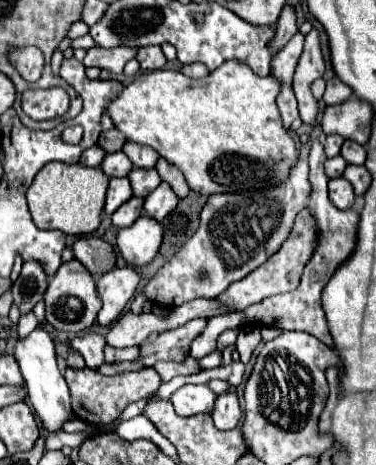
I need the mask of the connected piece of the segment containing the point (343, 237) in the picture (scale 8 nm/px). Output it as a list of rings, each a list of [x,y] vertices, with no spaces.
[[[313,138],[313,146],[311,146],[311,154],[309,154],[309,180],[313,184],[313,194],[311,194],[311,202],[309,208],[315,212],[317,216],[317,224],[319,224],[319,246],[313,254],[313,258],[309,260],[309,264],[305,266],[301,284],[295,292],[291,294],[277,294],[271,298],[265,298],[263,302],[249,306],[245,312],[237,312],[237,314],[223,314],[223,316],[213,316],[205,330],[193,340],[191,344],[191,356],[193,358],[203,358],[211,352],[217,350],[217,336],[227,330],[227,328],[245,328],[245,326],[271,326],[271,328],[281,328],[281,330],[301,330],[307,332],[315,338],[319,338],[323,344],[327,344],[329,348],[333,348],[333,338],[331,332],[327,328],[327,318],[321,306],[321,292],[325,288],[325,284],[331,280],[331,276],[335,274],[335,268],[339,268],[343,262],[349,260],[349,256],[355,250],[357,244],[357,224],[359,224],[359,212],[357,210],[339,210],[331,204],[329,194],[327,194],[327,174],[323,170],[327,156],[323,152],[323,146],[317,138]]]

